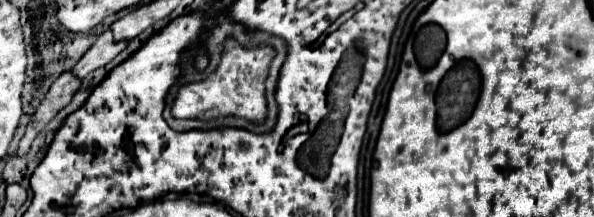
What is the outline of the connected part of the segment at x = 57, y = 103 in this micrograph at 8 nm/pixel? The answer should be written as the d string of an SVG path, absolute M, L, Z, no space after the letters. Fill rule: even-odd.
M64 72L60 74L54 84L50 86L46 98L40 102L38 110L34 112L34 116L30 118L28 126L26 126L26 134L20 140L20 148L18 148L18 156L28 154L32 140L36 138L36 134L64 108L70 104L74 92L80 88L80 80L72 76L72 72Z

